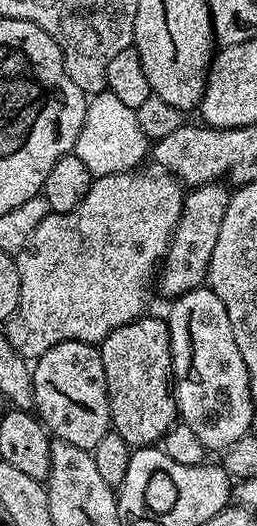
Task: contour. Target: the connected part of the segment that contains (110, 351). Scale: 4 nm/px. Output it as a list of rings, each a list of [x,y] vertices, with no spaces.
[[[144,314],[138,320],[125,326],[115,328],[101,342],[99,353],[105,366],[107,379],[107,394],[111,397],[111,426],[114,432],[132,449],[155,446],[162,441],[163,436],[177,423],[177,405],[173,391],[173,373],[171,371],[171,339],[167,329],[166,319],[159,320],[152,314]]]

